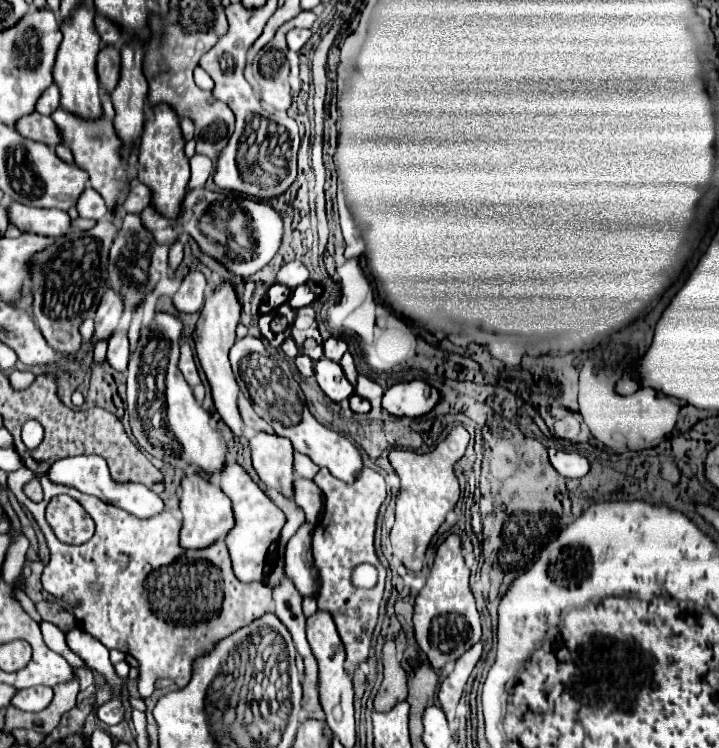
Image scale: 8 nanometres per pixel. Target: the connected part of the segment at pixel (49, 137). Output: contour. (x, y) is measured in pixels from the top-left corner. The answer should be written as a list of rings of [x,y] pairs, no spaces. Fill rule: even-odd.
[[[32,112],[28,116],[22,116],[14,126],[24,138],[44,142],[48,146],[60,144],[60,132],[56,124],[52,124],[50,116],[40,116],[38,112]]]

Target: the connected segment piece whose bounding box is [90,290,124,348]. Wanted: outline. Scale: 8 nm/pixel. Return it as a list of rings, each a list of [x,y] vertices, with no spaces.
[[[108,292],[104,294],[98,310],[96,310],[96,318],[94,318],[94,336],[90,340],[90,348],[96,346],[96,342],[100,340],[108,340],[118,322],[120,322],[120,316],[124,312],[124,306],[120,304],[120,296],[116,296],[116,292]]]

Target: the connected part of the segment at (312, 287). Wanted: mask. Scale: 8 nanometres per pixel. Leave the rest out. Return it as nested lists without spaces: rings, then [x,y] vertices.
[[[310,280],[310,282],[298,286],[298,288],[292,292],[292,296],[290,296],[290,306],[292,306],[294,310],[298,310],[298,308],[302,308],[302,306],[312,304],[320,294],[322,294],[322,286]]]

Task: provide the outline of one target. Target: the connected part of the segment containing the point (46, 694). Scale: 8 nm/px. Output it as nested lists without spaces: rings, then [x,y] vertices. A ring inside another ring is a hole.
[[[32,686],[26,690],[16,690],[10,704],[24,712],[40,712],[52,702],[52,688],[48,686]]]

